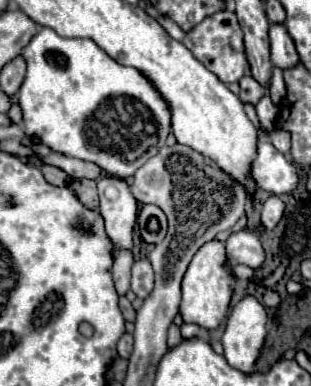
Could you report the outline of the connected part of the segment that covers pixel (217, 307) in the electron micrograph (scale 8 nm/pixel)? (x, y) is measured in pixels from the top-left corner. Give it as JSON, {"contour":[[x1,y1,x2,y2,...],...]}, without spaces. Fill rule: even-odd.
{"contour":[[217,240,207,242,193,256,193,260,183,276,183,284,181,284,183,300,181,300,179,312,181,312,185,324,197,324,207,330,219,328,221,320,225,318,225,314,229,310,229,302,231,302,231,276,229,276,225,262,227,262,225,246]]}

